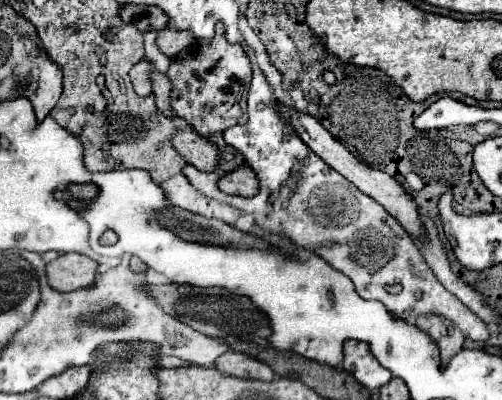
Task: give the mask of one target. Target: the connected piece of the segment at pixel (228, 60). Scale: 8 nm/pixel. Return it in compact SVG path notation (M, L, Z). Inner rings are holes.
M216 22L216 36L212 40L198 40L196 44L192 44L190 48L182 50L170 64L168 68L168 78L172 80L172 96L170 96L170 104L172 110L176 112L178 118L186 120L200 136L206 136L210 132L224 132L228 126L232 124L244 124L248 114L246 114L246 94L250 88L250 80L252 80L252 68L250 68L250 58L246 54L246 50L240 44L230 44L224 38L224 24ZM234 102L240 102L242 106L242 116L240 118L224 118L224 112L230 110L230 106Z

